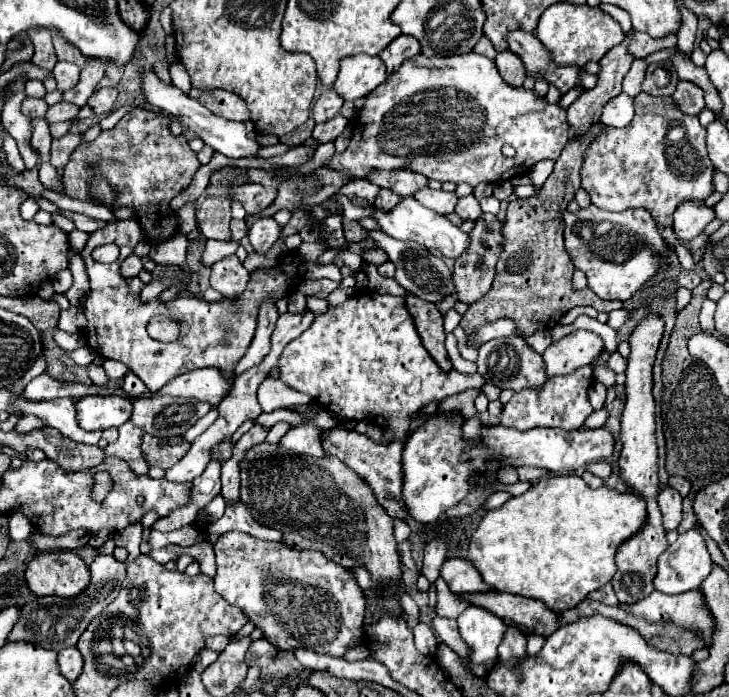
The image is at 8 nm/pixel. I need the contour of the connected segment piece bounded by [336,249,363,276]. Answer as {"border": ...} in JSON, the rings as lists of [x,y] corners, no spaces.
{"border":[[[347,250],[344,251],[340,251],[337,256],[336,259],[341,259],[344,261],[345,265],[350,266],[350,268],[352,268],[352,270],[354,270],[354,276],[359,272],[360,266],[362,264],[362,258]]]}

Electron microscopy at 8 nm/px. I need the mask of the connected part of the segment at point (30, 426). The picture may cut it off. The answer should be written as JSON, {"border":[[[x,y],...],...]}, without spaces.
{"border":[[[24,416],[16,424],[16,432],[22,432],[22,434],[28,434],[32,430],[42,430],[42,428],[46,428],[46,424],[40,418],[36,418],[36,416]]]}

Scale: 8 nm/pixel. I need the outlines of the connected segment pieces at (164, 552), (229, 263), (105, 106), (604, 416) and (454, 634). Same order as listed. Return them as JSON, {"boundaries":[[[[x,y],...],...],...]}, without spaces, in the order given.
{"boundaries":[[[[166,548],[153,550],[148,554],[155,561],[165,565],[170,560],[177,561],[178,554],[172,551],[167,550]]],[[[226,256],[220,262],[212,264],[210,286],[216,288],[222,296],[238,298],[238,294],[244,292],[248,280],[250,280],[250,274],[236,256]]],[[[98,88],[98,90],[88,98],[88,106],[94,110],[96,116],[108,114],[108,112],[112,112],[112,108],[114,108],[116,96],[118,96],[116,88]]],[[[606,408],[596,410],[596,412],[592,412],[592,416],[586,420],[584,428],[600,428],[600,426],[606,424],[606,420],[608,420],[608,410],[606,410]]],[[[436,616],[434,622],[432,622],[436,634],[442,638],[442,642],[446,646],[450,646],[462,660],[468,660],[470,662],[470,648],[464,644],[460,632],[458,632],[458,624],[456,620],[448,620],[448,618],[440,618]]]]}

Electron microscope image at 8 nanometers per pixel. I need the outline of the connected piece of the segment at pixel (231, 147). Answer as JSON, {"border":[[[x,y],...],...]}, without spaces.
{"border":[[[146,68],[142,74],[140,74],[140,82],[142,82],[142,94],[144,94],[144,100],[148,104],[154,104],[158,108],[162,108],[164,112],[176,116],[186,128],[190,128],[198,138],[202,138],[208,146],[212,146],[216,152],[228,156],[228,158],[258,158],[256,152],[258,152],[258,142],[256,140],[250,140],[246,136],[246,128],[242,122],[232,122],[232,120],[222,120],[220,116],[214,116],[208,108],[204,108],[202,104],[198,104],[196,100],[192,100],[188,94],[184,94],[180,88],[172,86],[172,84],[166,84],[162,82],[154,70]]]}

